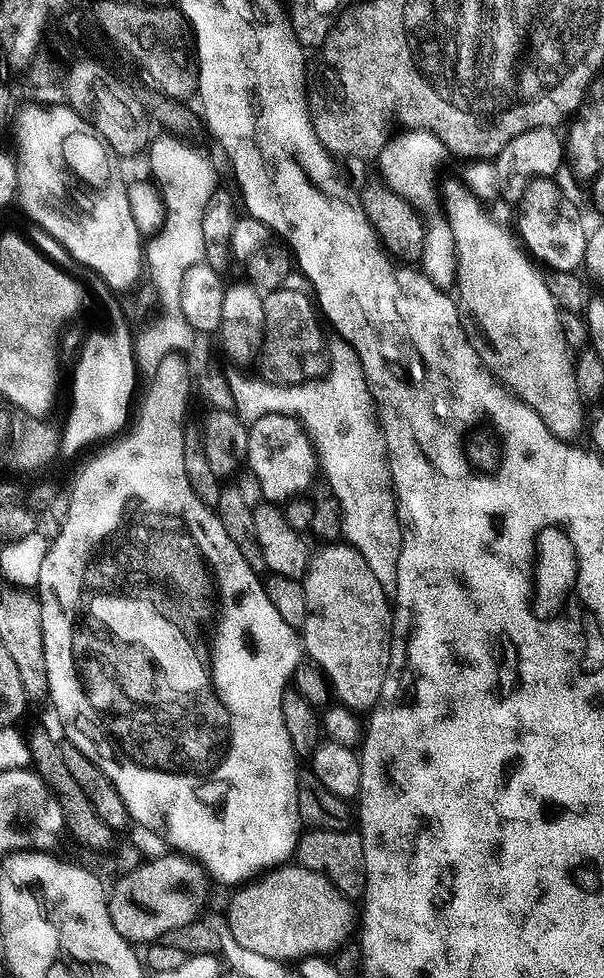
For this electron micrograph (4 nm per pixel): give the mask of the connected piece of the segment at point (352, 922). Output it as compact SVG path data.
M288 862L283 866L277 866L261 875L259 878L235 889L236 892L232 896L232 902L228 906L228 926L232 930L232 936L248 951L253 952L256 956L265 956L266 959L272 960L268 962L284 962L280 960L299 961L301 958L309 956L327 957L329 954L335 954L353 939L354 933L358 928L358 908L351 904L349 897L341 891L339 885L330 877L324 876L321 872L315 872L310 868L304 868L298 862Z

